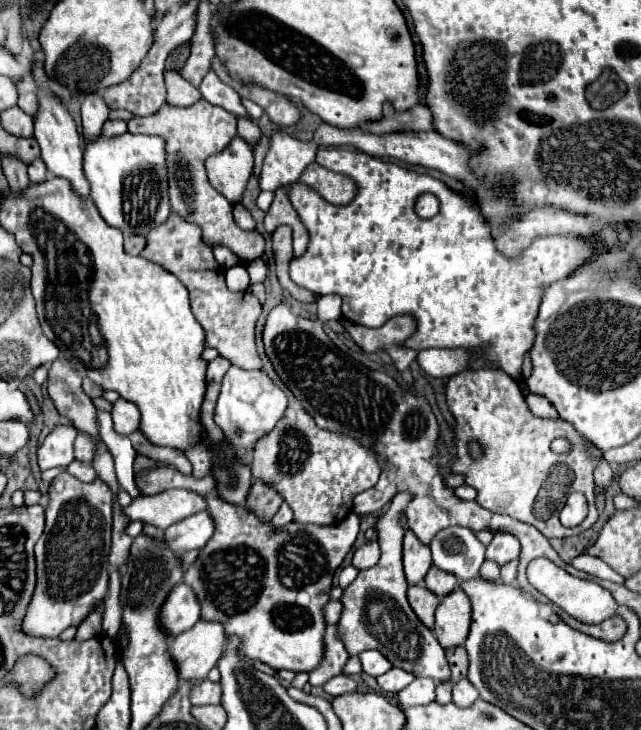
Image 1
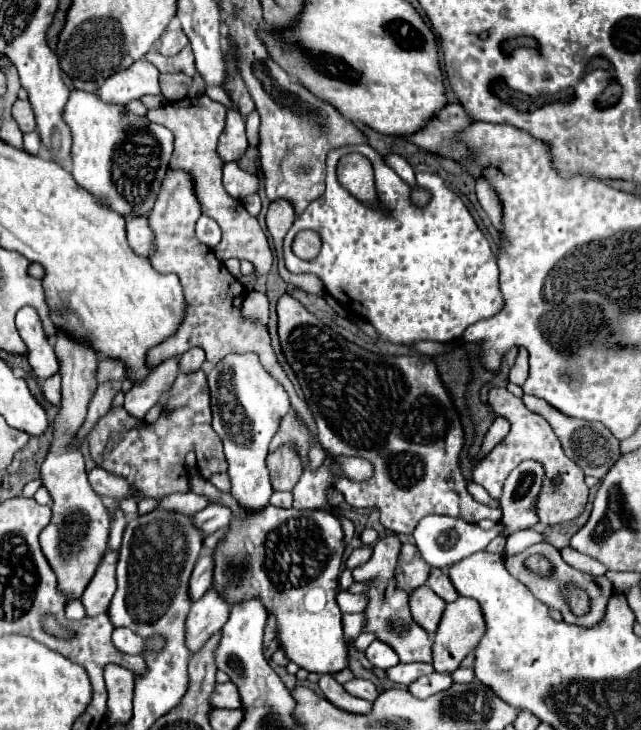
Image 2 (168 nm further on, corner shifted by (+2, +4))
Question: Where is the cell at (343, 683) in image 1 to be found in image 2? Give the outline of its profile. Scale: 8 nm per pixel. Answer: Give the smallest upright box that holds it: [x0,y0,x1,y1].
[345,678,379,702]

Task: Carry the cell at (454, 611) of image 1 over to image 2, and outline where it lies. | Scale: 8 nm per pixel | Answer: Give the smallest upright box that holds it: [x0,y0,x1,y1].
[433,596,485,672]

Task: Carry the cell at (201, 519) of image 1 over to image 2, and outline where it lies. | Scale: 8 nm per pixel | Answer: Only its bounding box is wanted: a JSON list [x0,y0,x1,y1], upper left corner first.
[193,504,233,534]

